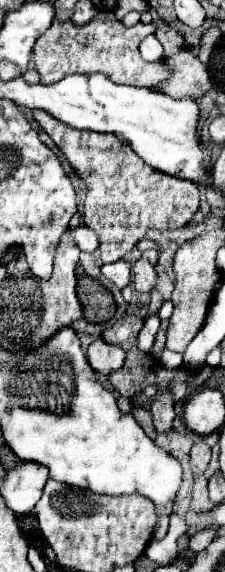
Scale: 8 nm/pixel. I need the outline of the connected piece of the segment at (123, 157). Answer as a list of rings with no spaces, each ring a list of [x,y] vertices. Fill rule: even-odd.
[[[34,109],[34,121],[50,135],[50,139],[56,143],[60,153],[68,159],[68,163],[74,167],[74,171],[82,177],[82,181],[88,187],[86,203],[84,203],[84,225],[90,227],[98,239],[100,239],[100,259],[104,263],[112,263],[122,259],[144,235],[148,229],[178,229],[184,227],[192,215],[200,207],[200,191],[198,185],[186,179],[178,177],[166,177],[164,173],[158,173],[150,169],[126,143],[118,141],[112,133],[94,133],[94,131],[78,131],[70,129],[68,125],[62,125],[62,121],[50,117],[50,113],[42,109]]]

